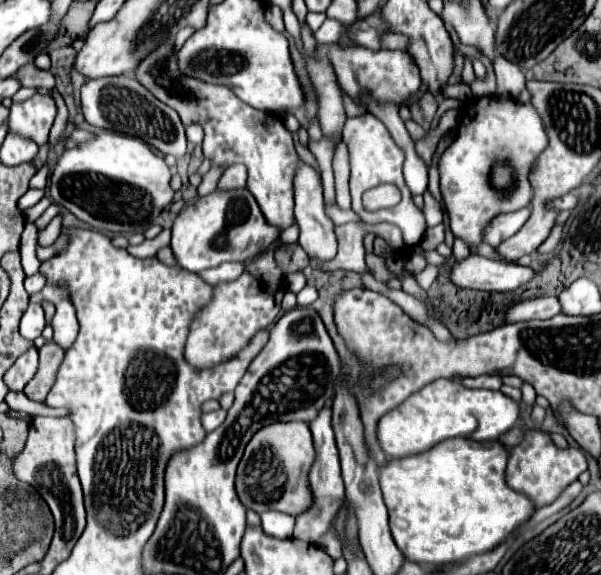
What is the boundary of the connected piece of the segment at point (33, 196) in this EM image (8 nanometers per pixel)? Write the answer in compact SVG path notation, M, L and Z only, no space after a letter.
M27 190L27 192L19 198L19 208L21 208L21 210L27 210L27 208L31 208L33 204L37 204L43 196L45 196L45 190Z

